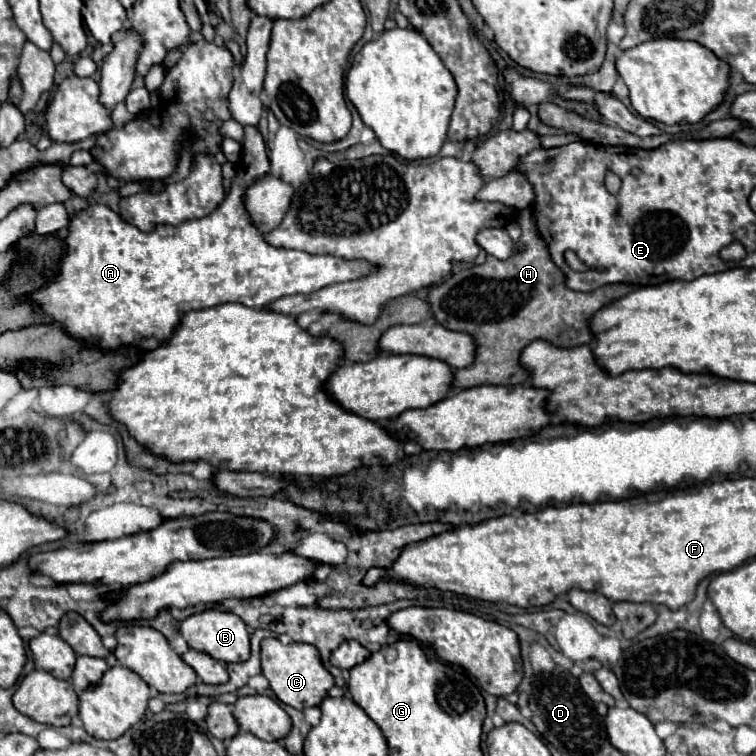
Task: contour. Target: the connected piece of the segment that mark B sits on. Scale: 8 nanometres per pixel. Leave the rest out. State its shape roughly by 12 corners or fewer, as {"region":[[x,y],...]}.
{"region":[[219,609],[181,621],[191,649],[217,661],[249,659],[241,617]]}

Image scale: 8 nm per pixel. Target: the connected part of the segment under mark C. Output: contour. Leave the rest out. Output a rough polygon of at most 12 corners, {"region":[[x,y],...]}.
{"region":[[263,639],[261,667],[295,709],[335,685],[309,643]]}

